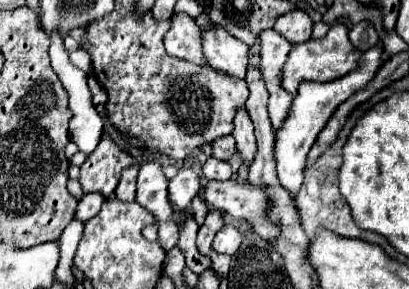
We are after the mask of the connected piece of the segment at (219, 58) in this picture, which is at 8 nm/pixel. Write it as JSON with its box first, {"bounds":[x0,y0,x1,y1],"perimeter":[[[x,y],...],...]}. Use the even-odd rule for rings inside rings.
{"bounds":[203,24,249,78],"perimeter":[[[213,24],[211,30],[203,32],[203,52],[213,70],[235,78],[245,78],[249,48],[241,40],[235,40],[231,34],[223,32],[223,28]]]}

